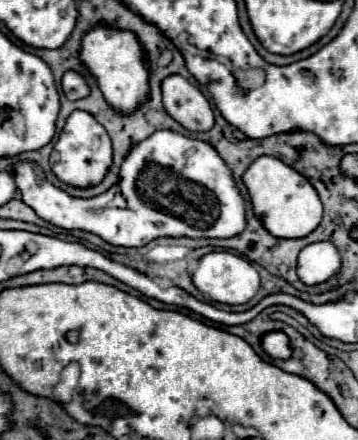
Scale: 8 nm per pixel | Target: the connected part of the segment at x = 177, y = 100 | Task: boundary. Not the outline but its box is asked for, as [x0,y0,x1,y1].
[162,74,214,132]

